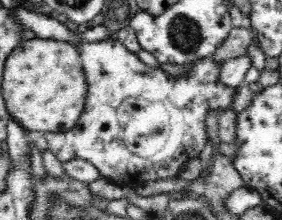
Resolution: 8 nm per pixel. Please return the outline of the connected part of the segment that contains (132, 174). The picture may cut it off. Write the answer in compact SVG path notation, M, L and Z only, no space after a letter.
M116 38L104 42L77 43L75 49L87 86L84 106L79 119L69 131L44 133L47 148L62 164L76 159L90 161L104 178L116 185L135 187L158 178L178 177L204 148L206 107L211 106L217 114L230 108L230 98L235 88L219 83L220 66L216 66L211 57L190 63L187 68L191 68L192 76L184 79L150 67Z

